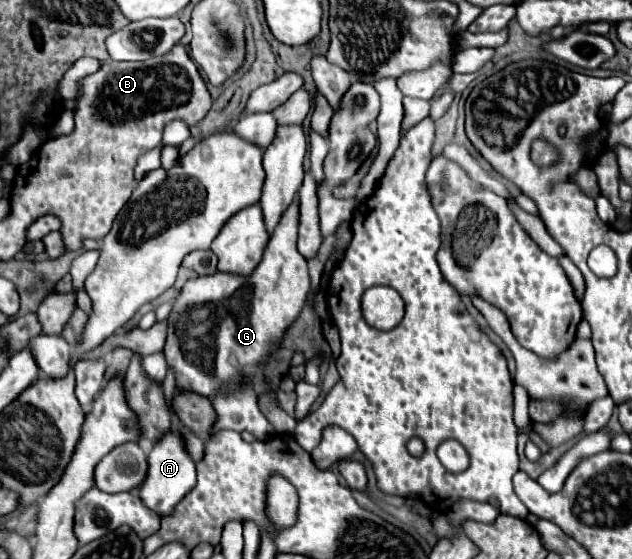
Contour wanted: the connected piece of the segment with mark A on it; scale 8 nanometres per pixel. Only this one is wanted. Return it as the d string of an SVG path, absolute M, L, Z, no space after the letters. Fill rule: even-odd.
M177 431L165 433L161 441L153 445L147 461L149 461L149 473L139 489L139 499L147 509L157 513L159 517L171 515L173 507L183 499L183 495L195 487L195 463L185 451L185 443Z

